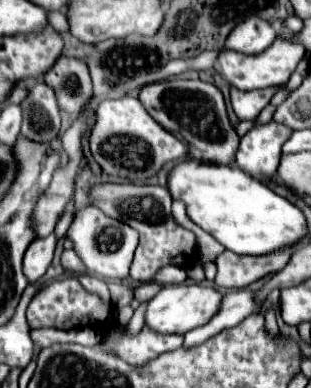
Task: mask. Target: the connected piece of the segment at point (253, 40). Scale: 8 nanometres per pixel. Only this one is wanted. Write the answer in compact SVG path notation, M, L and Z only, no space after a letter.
M251 16L245 22L241 22L241 26L235 26L233 34L229 34L225 42L225 48L253 56L265 52L275 38L277 30L273 28L273 24L257 16Z

